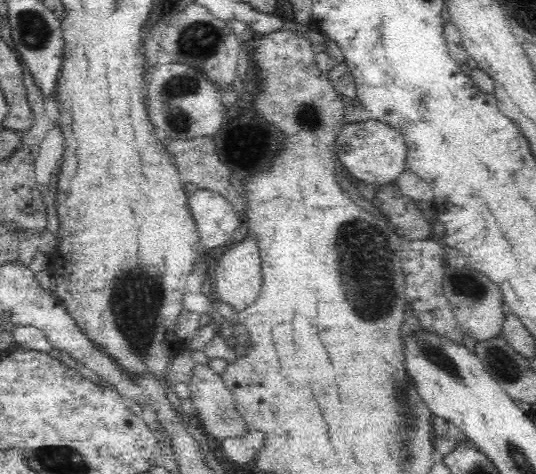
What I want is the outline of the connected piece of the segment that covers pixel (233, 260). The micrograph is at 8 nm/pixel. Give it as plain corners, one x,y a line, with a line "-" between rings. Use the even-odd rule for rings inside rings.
253,238
244,239
238,245
222,255
216,265
216,289
213,291
214,301
228,303
236,312
246,309
256,301
262,287
261,259
257,241

